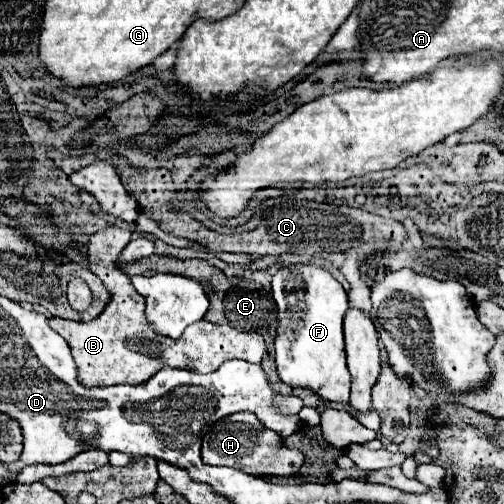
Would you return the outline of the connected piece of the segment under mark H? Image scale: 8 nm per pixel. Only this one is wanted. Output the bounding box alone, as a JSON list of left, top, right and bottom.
[201,412,303,476]

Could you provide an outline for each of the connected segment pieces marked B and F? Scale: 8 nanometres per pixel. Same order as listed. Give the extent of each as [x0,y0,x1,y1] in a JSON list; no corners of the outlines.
[[49,226,265,388],[273,266,351,400]]

